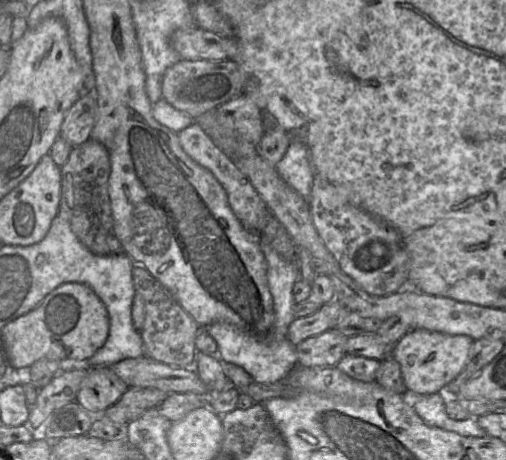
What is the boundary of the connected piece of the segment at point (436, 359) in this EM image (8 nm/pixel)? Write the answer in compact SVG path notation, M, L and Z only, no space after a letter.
M411 329L393 346L389 357L400 364L402 378L408 393L428 395L444 392L447 386L456 379L466 366L474 342L471 337L465 335L449 335L425 329Z

